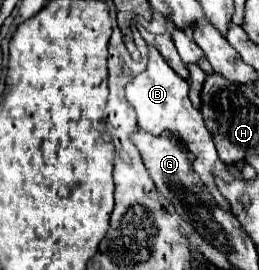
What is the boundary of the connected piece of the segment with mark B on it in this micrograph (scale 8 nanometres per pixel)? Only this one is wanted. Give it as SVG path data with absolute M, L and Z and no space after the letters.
M149 46L149 62L147 62L147 68L143 72L139 72L125 88L125 98L127 102L135 108L137 112L137 124L151 132L151 134L161 134L163 130L169 130L173 132L173 136L177 136L179 140L183 140L183 144L187 146L189 152L195 154L195 160L193 160L193 168L195 172L199 174L199 178L203 180L203 184L207 186L207 190L213 194L213 198L217 198L217 202L229 210L229 204L225 204L225 198L217 192L217 186L213 182L213 176L221 176L223 180L233 180L233 176L229 174L227 166L219 160L217 156L217 150L215 150L215 144L213 144L213 138L209 134L209 130L205 128L205 122L203 122L203 116L201 112L191 104L189 96L187 96L187 90L189 90L189 84L187 80L183 80L165 60L163 56L157 52L155 46Z

